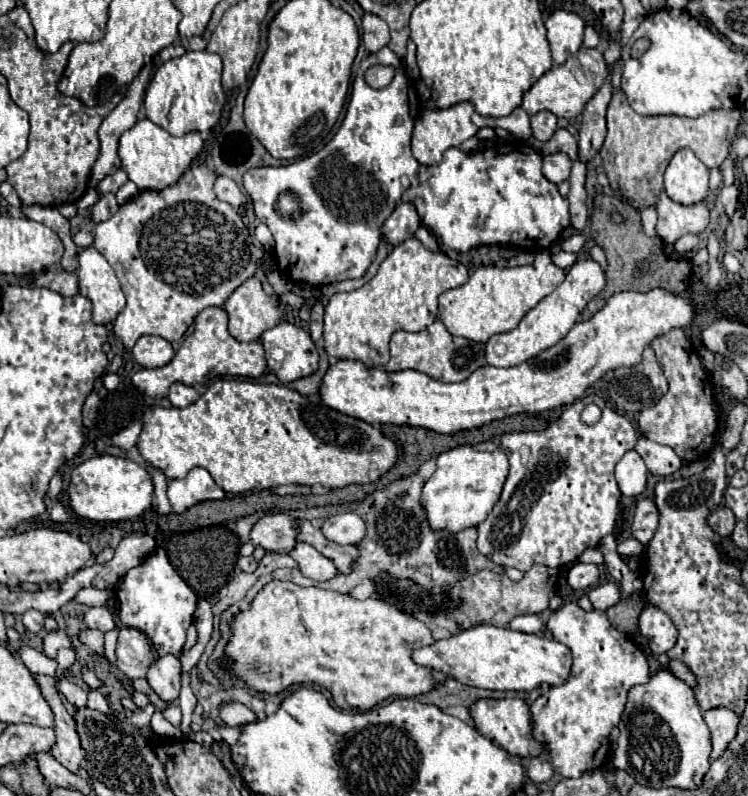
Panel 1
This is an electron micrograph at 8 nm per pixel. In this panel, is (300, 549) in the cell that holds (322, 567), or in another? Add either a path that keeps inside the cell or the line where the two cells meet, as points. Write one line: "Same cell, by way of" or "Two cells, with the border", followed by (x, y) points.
Same cell, by way of (314, 561)

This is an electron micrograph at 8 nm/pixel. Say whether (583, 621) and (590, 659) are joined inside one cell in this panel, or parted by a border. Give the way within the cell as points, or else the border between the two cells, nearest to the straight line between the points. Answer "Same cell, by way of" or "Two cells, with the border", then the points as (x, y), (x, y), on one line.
Same cell, by way of (575, 631)

